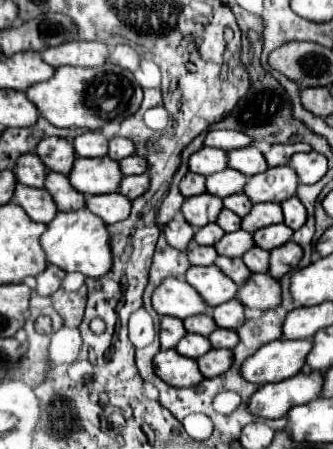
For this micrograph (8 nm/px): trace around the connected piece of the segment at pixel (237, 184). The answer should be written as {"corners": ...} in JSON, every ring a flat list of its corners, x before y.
{"corners":[[223,169,219,173,213,173,209,177,205,177,205,183,207,183,207,193,211,195,217,195,217,197,227,197,227,195,233,195,233,193,239,193,245,185,247,177,235,169]]}

